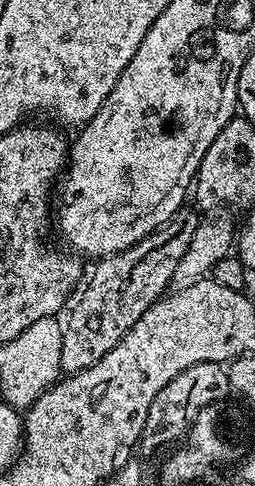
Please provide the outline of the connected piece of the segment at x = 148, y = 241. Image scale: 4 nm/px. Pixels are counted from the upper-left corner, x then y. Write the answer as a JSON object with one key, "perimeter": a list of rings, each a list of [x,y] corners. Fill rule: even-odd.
{"perimeter":[[[184,208],[179,211],[175,217],[170,218],[164,226],[158,226],[149,236],[145,236],[137,244],[125,248],[120,254],[108,254],[106,258],[98,259],[94,263],[95,271],[86,279],[81,293],[74,299],[70,307],[71,315],[63,326],[63,339],[61,340],[61,366],[60,371],[64,375],[70,376],[97,364],[105,352],[109,352],[117,343],[119,343],[128,332],[141,320],[145,313],[157,299],[162,298],[168,287],[171,286],[171,277],[173,272],[177,272],[177,264],[189,248],[189,240],[193,240],[193,232],[199,227],[199,218],[190,208]]]}

